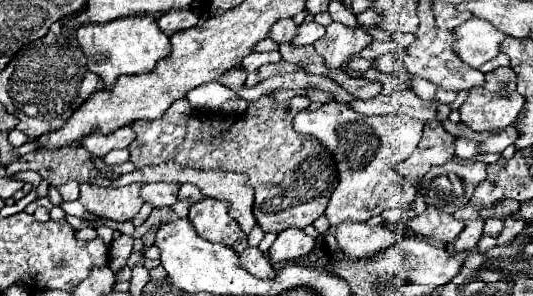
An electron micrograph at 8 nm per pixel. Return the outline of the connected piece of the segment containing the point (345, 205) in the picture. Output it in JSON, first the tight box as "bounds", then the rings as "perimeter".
{"bounds":[293,102,423,252],"perimeter":[[[327,102],[317,110],[301,110],[295,116],[293,126],[295,132],[317,138],[327,150],[331,150],[337,162],[339,184],[325,210],[325,216],[331,224],[329,232],[325,234],[325,242],[333,252],[341,252],[335,240],[335,228],[339,222],[365,222],[371,216],[395,206],[403,206],[403,210],[407,210],[415,200],[415,186],[407,184],[407,180],[395,172],[395,164],[409,158],[417,148],[423,136],[423,122],[415,124],[415,120],[405,114],[365,116],[339,102]]]}

